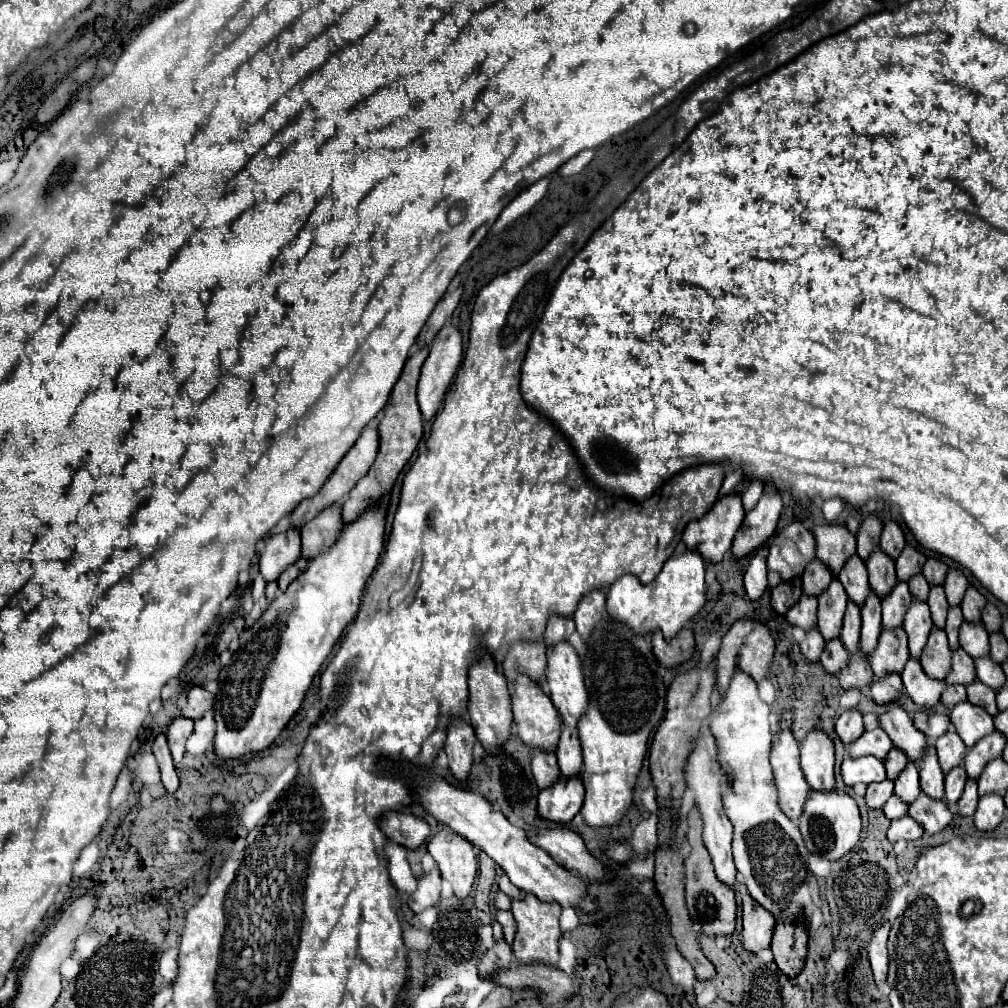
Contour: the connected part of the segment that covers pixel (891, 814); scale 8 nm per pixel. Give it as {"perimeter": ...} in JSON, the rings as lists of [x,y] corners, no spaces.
{"perimeter":[[[890,796],[890,800],[884,804],[882,812],[888,820],[896,820],[896,818],[902,818],[908,814],[908,806],[902,800],[898,800],[898,796]]]}

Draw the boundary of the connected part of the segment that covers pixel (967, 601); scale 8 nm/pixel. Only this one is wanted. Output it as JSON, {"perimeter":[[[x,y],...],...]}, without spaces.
{"perimeter":[[[970,586],[970,588],[966,590],[966,594],[964,594],[962,604],[960,604],[962,614],[964,614],[964,620],[966,620],[966,622],[974,622],[974,624],[980,622],[980,612],[982,612],[984,606],[986,606],[984,596],[982,596],[974,586]]]}

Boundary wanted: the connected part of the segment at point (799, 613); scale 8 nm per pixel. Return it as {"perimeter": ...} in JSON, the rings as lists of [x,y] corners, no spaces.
{"perimeter":[[[802,596],[786,614],[786,620],[792,624],[792,626],[798,626],[802,628],[804,632],[812,630],[816,626],[816,606],[818,606],[818,600],[812,598],[812,596]]]}

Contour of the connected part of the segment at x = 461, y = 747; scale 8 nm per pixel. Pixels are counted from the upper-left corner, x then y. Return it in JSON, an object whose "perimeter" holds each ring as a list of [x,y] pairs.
{"perimeter":[[[456,720],[450,730],[444,744],[446,756],[448,756],[448,768],[456,780],[466,780],[470,766],[472,766],[472,746],[476,742],[474,730],[468,722]]]}

